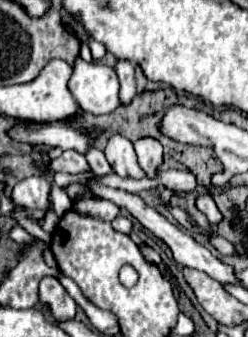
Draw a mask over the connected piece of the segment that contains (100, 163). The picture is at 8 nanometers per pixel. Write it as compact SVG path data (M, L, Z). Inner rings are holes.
M92 147L92 151L86 151L86 161L90 163L90 169L94 173L98 173L98 175L104 175L104 173L112 171L106 157L104 157L104 153L100 149L96 149L96 147Z

